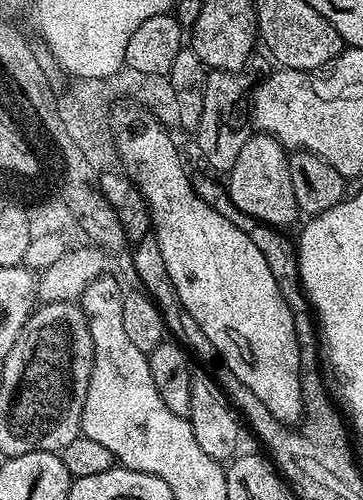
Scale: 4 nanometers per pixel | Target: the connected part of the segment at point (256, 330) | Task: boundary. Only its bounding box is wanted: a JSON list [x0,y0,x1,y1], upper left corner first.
[122,111,304,426]

